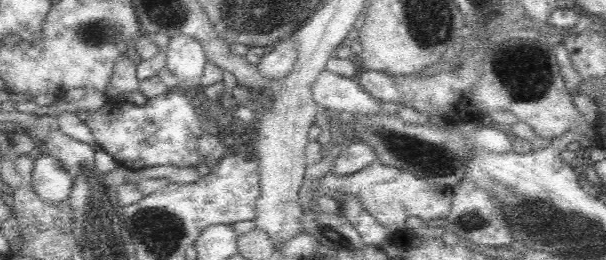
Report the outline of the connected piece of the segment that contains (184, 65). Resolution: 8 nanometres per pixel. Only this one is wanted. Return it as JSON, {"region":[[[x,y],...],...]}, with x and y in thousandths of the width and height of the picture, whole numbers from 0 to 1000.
{"region":[[[292,131],[281,142],[281,162],[271,192],[274,258],[292,300],[295,346],[309,354],[315,338],[328,338],[340,242],[333,169],[323,146]]]}

